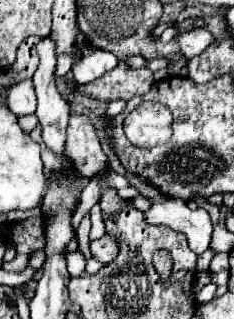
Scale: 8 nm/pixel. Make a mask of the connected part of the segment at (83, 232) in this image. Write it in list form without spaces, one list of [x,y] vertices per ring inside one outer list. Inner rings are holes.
[[[85,214],[85,218],[81,220],[79,228],[77,228],[77,252],[81,252],[85,256],[85,260],[91,258],[89,254],[89,232],[91,232],[91,220],[89,220],[89,214]]]

